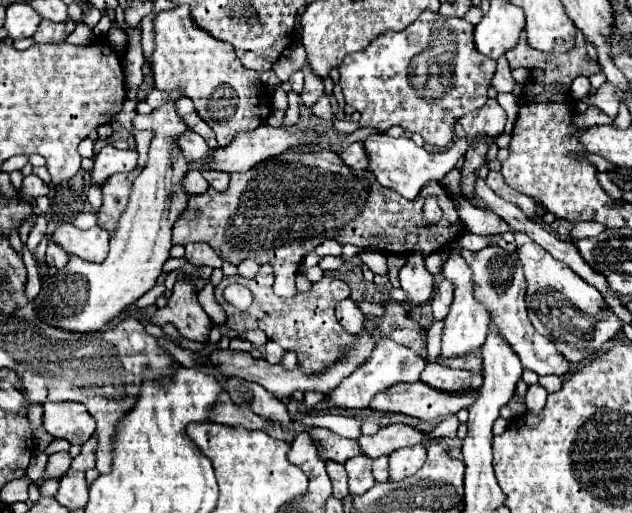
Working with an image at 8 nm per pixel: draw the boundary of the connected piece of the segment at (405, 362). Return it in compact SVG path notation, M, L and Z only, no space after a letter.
M378 336L374 338L376 346L370 354L370 358L358 366L358 370L354 370L354 374L350 374L346 380L342 380L334 390L330 390L330 394L326 394L326 404L328 408L366 408L370 404L370 398L374 398L374 394L400 384L400 382L418 382L418 374L424 370L426 362L422 358L418 358L414 354L414 350L396 344L394 340L386 338L386 336Z

